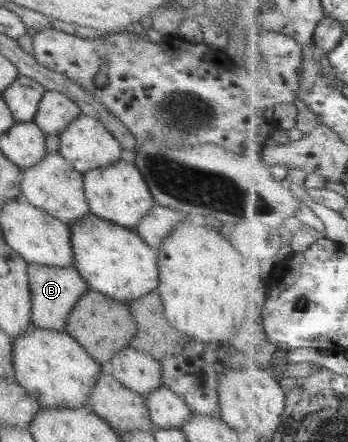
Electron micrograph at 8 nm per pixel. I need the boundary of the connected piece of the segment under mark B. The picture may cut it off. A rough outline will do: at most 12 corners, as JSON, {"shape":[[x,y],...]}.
{"shape":[[26,265],[31,323],[64,331],[87,291],[75,268]]}

